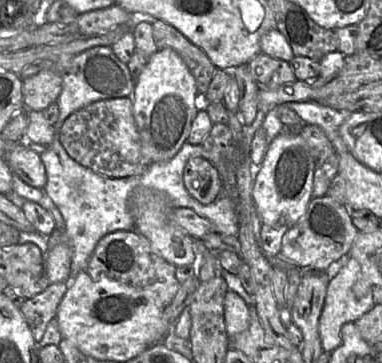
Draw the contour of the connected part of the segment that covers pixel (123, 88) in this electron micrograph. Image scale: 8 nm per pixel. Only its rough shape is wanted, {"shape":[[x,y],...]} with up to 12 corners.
{"shape":[[110,46],[76,55],[63,74],[55,136],[75,111],[132,97],[127,64]]}

